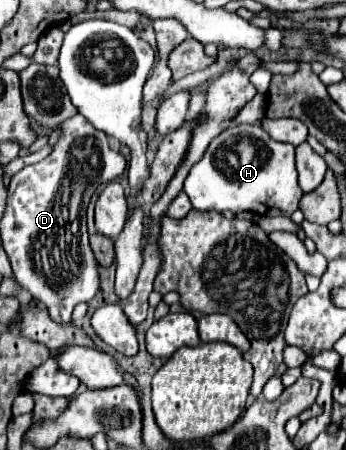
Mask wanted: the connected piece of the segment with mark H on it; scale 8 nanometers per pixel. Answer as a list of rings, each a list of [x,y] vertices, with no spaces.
[[[232,125],[222,135],[218,135],[212,145],[202,155],[202,161],[194,163],[186,181],[184,193],[190,197],[190,203],[198,211],[254,211],[260,215],[292,215],[298,209],[300,197],[304,191],[298,185],[298,173],[294,165],[294,147],[290,143],[278,143],[260,125]]]

